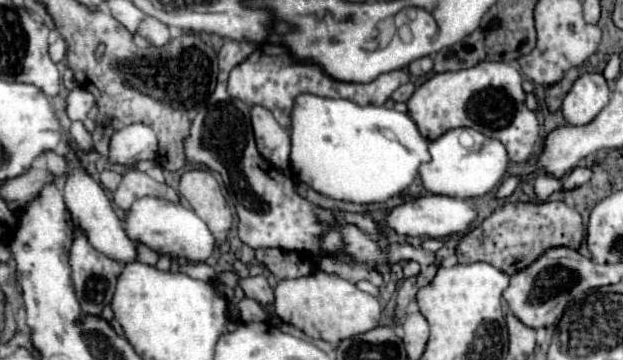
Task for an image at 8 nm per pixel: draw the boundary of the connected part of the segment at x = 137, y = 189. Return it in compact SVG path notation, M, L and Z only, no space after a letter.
M140 170L126 172L120 186L114 192L114 202L122 210L128 210L132 206L132 202L142 198L142 196L156 196L156 198L178 202L178 194L168 184L156 182L156 180L152 180L148 174L140 172Z

